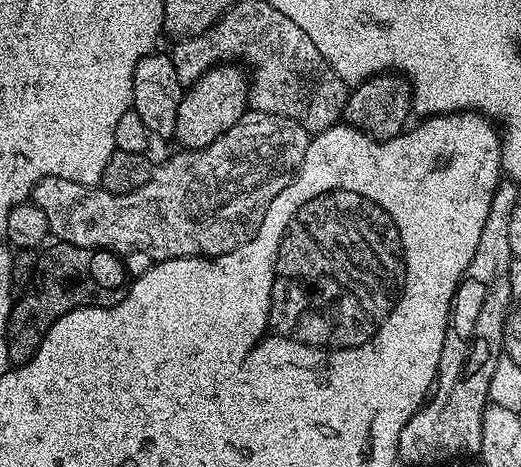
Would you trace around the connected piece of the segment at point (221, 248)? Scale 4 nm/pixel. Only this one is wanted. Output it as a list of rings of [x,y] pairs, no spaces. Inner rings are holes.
[[[248,109],[244,113],[243,119],[237,124],[233,124],[233,128],[229,128],[229,132],[217,136],[217,140],[213,140],[213,144],[209,144],[200,150],[180,149],[179,154],[173,155],[168,162],[163,162],[160,166],[158,163],[151,171],[150,180],[133,192],[114,194],[100,188],[98,185],[86,186],[85,184],[77,184],[73,180],[61,180],[61,176],[49,176],[48,178],[42,178],[37,185],[31,188],[30,201],[34,202],[37,208],[41,208],[41,212],[45,212],[45,220],[49,220],[51,234],[58,241],[68,242],[74,246],[89,248],[90,250],[110,250],[112,252],[143,250],[155,260],[165,258],[216,258],[222,254],[232,254],[235,250],[242,250],[246,242],[257,232],[257,228],[261,228],[261,220],[265,220],[265,212],[269,208],[269,204],[273,204],[273,200],[277,200],[277,196],[291,183],[295,178],[295,174],[301,168],[301,164],[305,160],[308,141],[308,132],[305,128],[301,128],[301,124],[297,124],[285,116],[273,116],[260,110]]]

